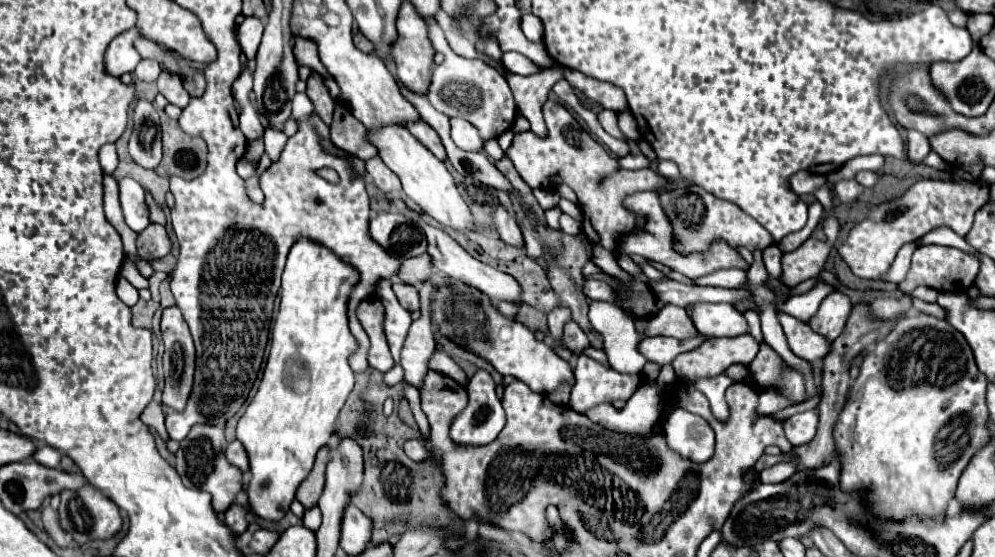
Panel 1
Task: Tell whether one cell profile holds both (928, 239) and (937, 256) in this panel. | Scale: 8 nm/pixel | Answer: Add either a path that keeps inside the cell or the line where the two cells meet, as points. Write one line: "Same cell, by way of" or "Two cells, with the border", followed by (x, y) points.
Two cells, with the border (917, 246), (939, 245), (953, 247), (956, 249), (961, 249), (964, 253), (977, 255)

